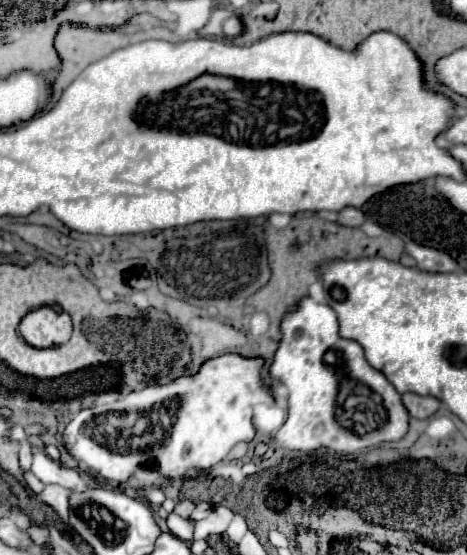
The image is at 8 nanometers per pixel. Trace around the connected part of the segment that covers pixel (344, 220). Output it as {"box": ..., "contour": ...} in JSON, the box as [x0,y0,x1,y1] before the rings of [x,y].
{"box":[338,207,366,227],"contour":[[[346,207],[338,215],[338,223],[346,225],[346,227],[360,227],[364,221],[366,221],[364,211],[362,209],[354,209],[354,207]]]}

